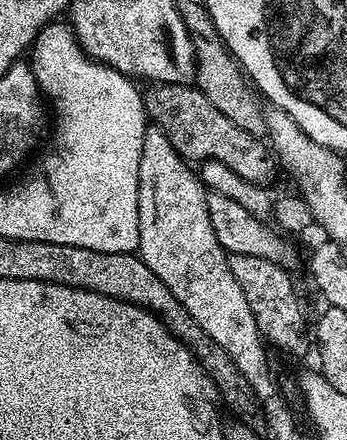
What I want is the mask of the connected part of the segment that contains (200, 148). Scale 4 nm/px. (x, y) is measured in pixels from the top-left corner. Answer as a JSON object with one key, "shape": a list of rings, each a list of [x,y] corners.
{"shape":[[[160,85],[148,88],[145,93],[145,112],[153,122],[154,128],[160,129],[173,143],[176,151],[188,163],[202,163],[205,161],[220,161],[225,163],[241,179],[249,179],[249,183],[270,186],[275,177],[277,161],[263,137],[249,135],[249,131],[241,131],[209,99],[198,87],[191,85]]]}

